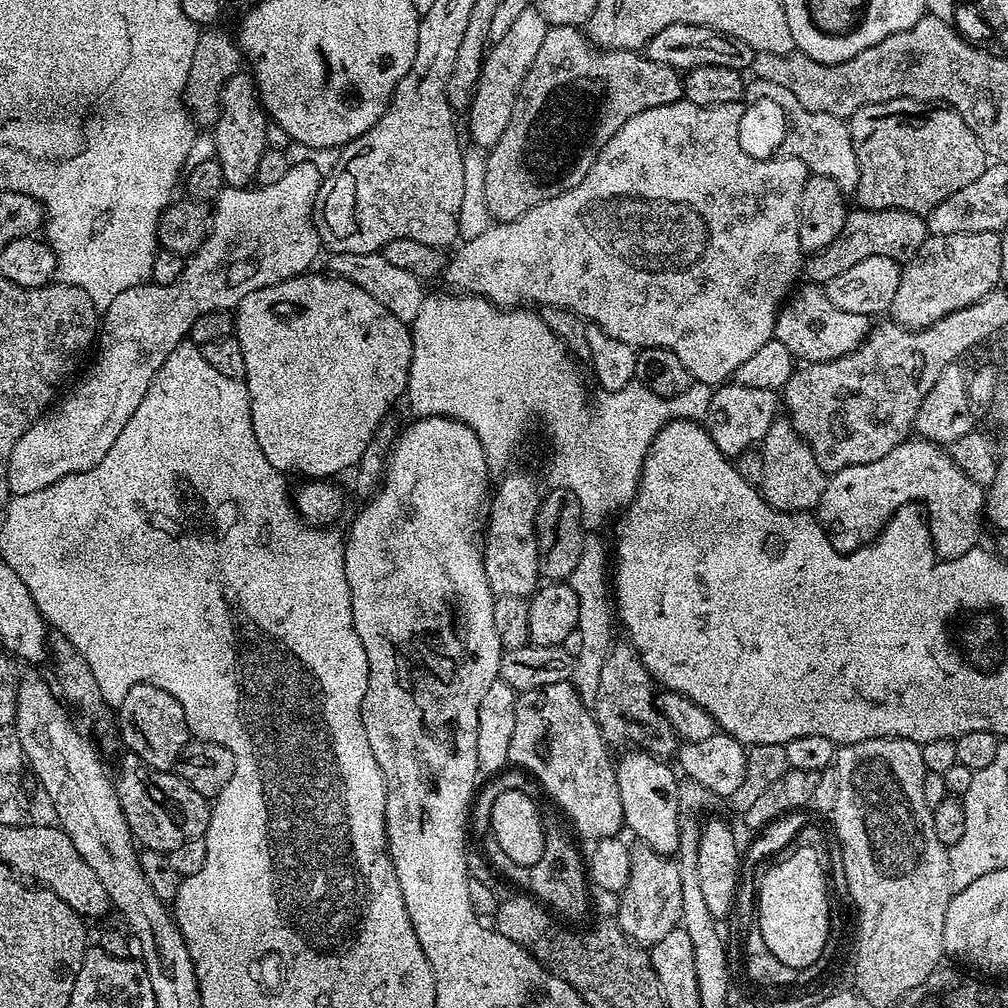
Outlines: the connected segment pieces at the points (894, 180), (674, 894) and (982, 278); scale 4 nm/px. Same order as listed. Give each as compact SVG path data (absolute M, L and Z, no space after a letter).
M891 100L890 102L878 102L870 106L862 106L862 110L858 110L850 117L847 126L850 130L850 138L854 142L854 154L858 158L858 166L860 167L860 181L856 187L854 199L861 208L869 208L870 210L890 210L893 208L894 210L927 214L934 210L934 206L938 206L938 202L946 202L946 198L950 198L955 192L962 190L962 186L970 186L970 182L974 182L974 178L978 178L978 174L982 174L990 163L984 147L980 145L979 138L974 134L974 130L970 130L970 126L966 126L962 114L958 114L953 108L939 102Z
M636 842L630 848L632 869L628 884L619 893L620 905L616 908L615 923L634 943L645 950L662 942L670 930L681 927L682 885L677 861L670 856L650 850L650 846Z
M955 232L945 236L929 236L900 269L898 291L894 294L890 309L891 319L904 328L928 328L934 322L954 314L954 310L962 310L986 298L986 294L997 291L1001 270L1002 246L995 232Z

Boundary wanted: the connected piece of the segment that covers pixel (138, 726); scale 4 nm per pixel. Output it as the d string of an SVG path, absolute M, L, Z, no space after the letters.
M136 684L118 706L118 736L141 765L152 770L175 769L178 754L187 746L188 719L174 694L153 684Z

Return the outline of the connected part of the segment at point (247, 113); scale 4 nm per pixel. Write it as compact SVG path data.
M247 71L233 74L224 83L220 95L220 117L214 129L216 152L214 158L222 166L224 183L230 188L247 188L255 181L258 162L262 159L266 142L266 130L270 117L264 110L256 82Z

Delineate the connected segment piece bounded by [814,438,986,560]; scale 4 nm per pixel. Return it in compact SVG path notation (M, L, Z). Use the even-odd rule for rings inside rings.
M909 438L890 450L886 458L831 473L814 515L839 552L853 552L872 543L903 504L924 500L936 555L953 560L977 547L985 495L985 489L968 478L941 445Z

